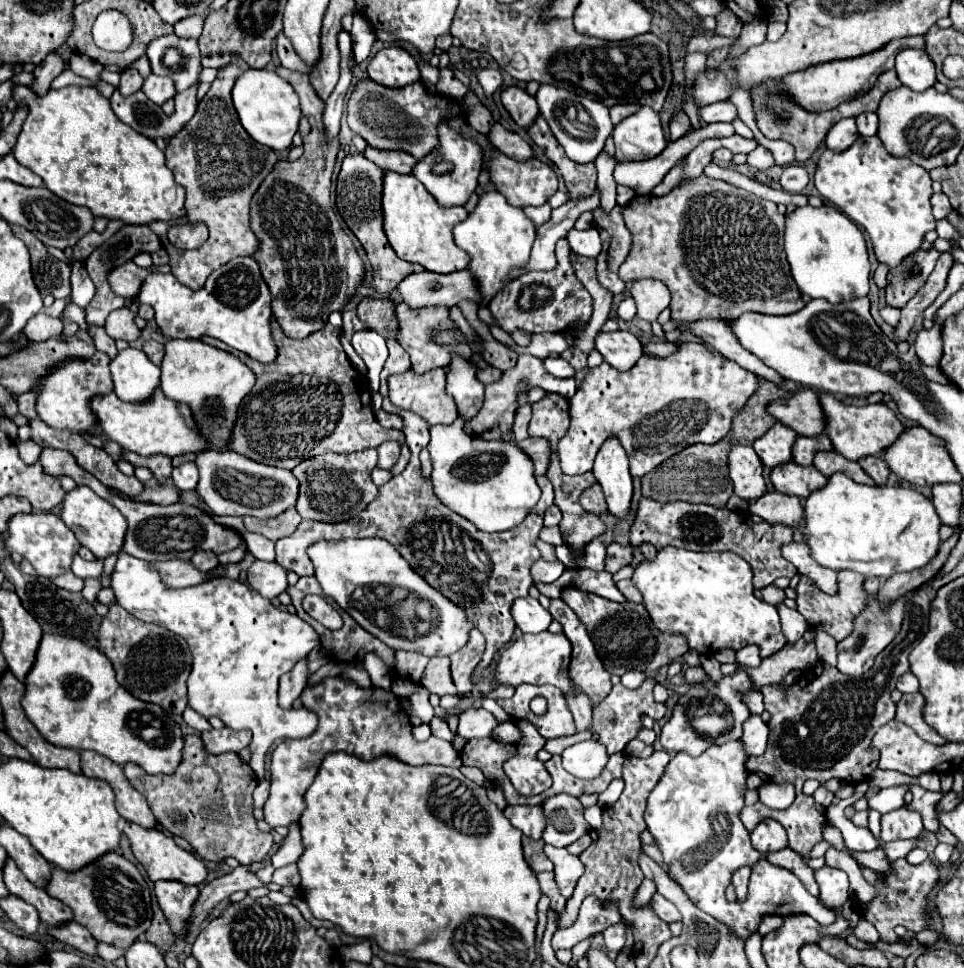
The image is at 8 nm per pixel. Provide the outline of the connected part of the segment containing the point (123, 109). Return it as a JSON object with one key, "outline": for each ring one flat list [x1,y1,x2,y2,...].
{"outline":[[197,86,181,92,181,94,177,96,177,102,175,102,175,112,169,114,169,116,165,116,163,108,157,106,157,104,153,104,141,90,135,92,133,96,121,96,119,88,115,88,115,92,111,94,109,102,111,102,113,112,115,112,125,124,129,124,131,128,135,128,139,134,143,134,143,136,147,136,147,138,151,138,151,140,157,140,157,138,169,140,169,138,173,138,175,134,179,134,181,128,185,128,185,124,193,118,195,110,197,110,197,96,195,96,195,94,197,94]]}

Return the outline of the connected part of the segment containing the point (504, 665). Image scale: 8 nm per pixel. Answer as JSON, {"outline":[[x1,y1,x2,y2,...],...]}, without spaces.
{"outline":[[539,632,539,634,523,634,521,638,515,640,513,646,509,646,499,662,497,662,497,684,511,684,511,686,517,686,517,684,523,684,523,682,529,682,529,684,553,684,557,688,561,688,567,696,567,704,569,704,569,710,573,712,575,716,575,726,577,726,577,732,583,732,589,728,589,720,591,720,591,698,573,684,571,676,569,676,569,664,571,664,571,642,569,638,565,638,563,632]]}

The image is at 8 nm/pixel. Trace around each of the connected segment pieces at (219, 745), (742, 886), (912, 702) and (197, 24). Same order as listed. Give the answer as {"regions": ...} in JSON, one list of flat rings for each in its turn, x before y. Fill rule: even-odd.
{"regions":[[[223,728,223,730,209,730,201,734,205,750,211,754,223,754,223,752,241,752,245,746,249,746,251,740,251,732,249,730,231,730,231,728]],[[739,868,735,874,733,874,733,886,735,886,735,894,737,894,737,900,745,902,747,900,747,892,749,892,749,872,751,868]],[[915,692,915,694,903,694,903,698,897,702,895,720,907,724,909,728,913,728,917,732,917,736,923,738,923,740,927,740,927,742,945,744,945,740,933,728,929,728,929,724,925,724,921,720,921,704,923,704,923,696,919,692]],[[188,16,183,20,175,23,174,33,181,38,195,38,201,36,201,28,203,28,203,20,205,16]]]}

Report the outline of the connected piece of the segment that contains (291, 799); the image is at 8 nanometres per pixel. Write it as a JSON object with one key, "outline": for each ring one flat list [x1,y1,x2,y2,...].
{"outline":[[325,678,317,686,307,686,301,694,305,708,317,712,321,718,321,726,301,740,283,740,271,758,271,796,265,802,265,822,271,828,289,826,297,822,305,802,303,792,313,782,317,768,325,754,329,752,347,752,361,760,373,760,385,752,397,756,407,764,443,764,451,768,461,766,459,752,445,740,431,736,431,742,417,742,411,736,411,722,407,712,401,708,399,698,393,692,385,692,379,688,363,690,351,680,343,678]]}

